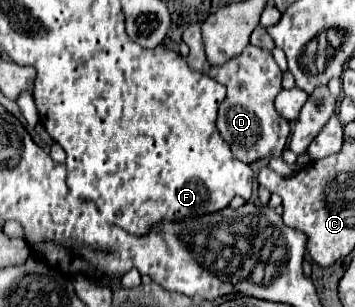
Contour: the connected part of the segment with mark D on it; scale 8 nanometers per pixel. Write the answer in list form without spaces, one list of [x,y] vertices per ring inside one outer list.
[[[192,24],[184,30],[184,42],[190,48],[188,64],[194,70],[200,70],[202,74],[222,82],[228,90],[224,102],[218,108],[216,128],[220,136],[228,142],[232,154],[246,164],[252,164],[268,156],[270,158],[282,156],[288,142],[288,134],[290,134],[290,122],[284,120],[274,108],[274,98],[282,90],[282,70],[274,62],[272,54],[268,50],[248,44],[242,54],[230,58],[220,66],[212,66],[206,60],[204,42],[202,42],[202,36],[198,34],[198,28],[200,24]]]

